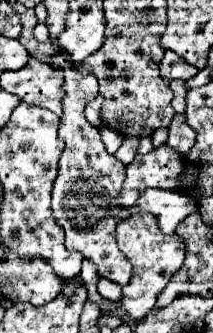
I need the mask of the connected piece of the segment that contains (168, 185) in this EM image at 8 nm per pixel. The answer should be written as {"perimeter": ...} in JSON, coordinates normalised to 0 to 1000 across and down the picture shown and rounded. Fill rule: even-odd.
{"perimeter":[[[779,432],[676,468],[638,462],[629,486],[592,498],[582,565],[554,589],[563,619],[582,625],[629,619],[685,565],[826,571],[836,529],[854,523],[854,511],[864,511],[854,468]]]}

